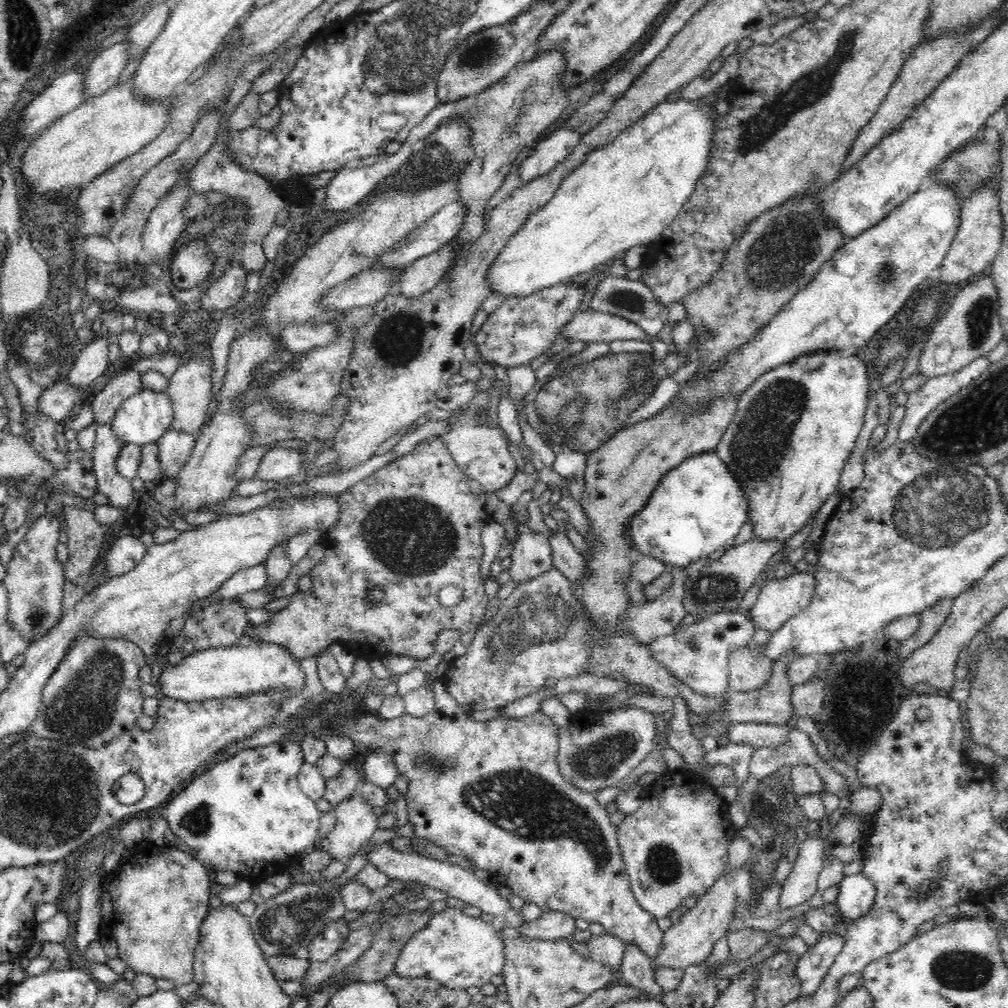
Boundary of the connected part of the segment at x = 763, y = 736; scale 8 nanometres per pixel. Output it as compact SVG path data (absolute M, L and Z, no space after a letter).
M741 722L728 725L727 736L729 742L749 744L754 748L779 747L786 742L787 734L793 724L776 725L772 723Z

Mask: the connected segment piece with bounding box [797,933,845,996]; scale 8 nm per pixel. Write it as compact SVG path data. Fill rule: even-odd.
M826 933L815 946L809 946L809 950L799 956L797 976L802 982L803 994L812 996L817 992L844 946L844 937Z

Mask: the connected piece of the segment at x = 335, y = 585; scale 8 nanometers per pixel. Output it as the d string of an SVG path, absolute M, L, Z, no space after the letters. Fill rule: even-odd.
M432 436L432 438L426 438L423 442L420 442L414 450L402 456L402 458L398 458L381 467L371 476L358 482L353 488L337 495L340 500L340 518L338 518L336 524L333 524L324 533L323 539L320 540L320 544L323 546L324 556L323 560L315 568L312 568L312 571L308 575L312 580L311 591L306 594L298 591L292 596L288 607L275 613L267 623L258 625L257 627L251 625L247 628L245 635L248 636L248 638L256 636L261 642L279 644L287 648L287 650L294 655L294 658L299 661L303 658L314 656L317 652L325 650L334 642L340 643L345 650L352 653L355 657L361 657L367 661L374 660L375 658L381 659L382 656L390 652L392 654L414 657L418 661L422 661L426 657L434 654L434 644L436 644L438 634L440 634L442 630L454 628L460 630L460 639L453 649L448 652L446 659L449 661L450 659L464 655L466 650L468 650L468 645L472 642L478 630L478 625L482 620L482 616L486 614L486 606L488 606L489 602L488 596L484 593L484 579L480 573L480 562L482 562L483 558L481 534L484 525L492 520L490 515L486 513L484 502L480 500L479 496L470 491L467 479L468 477L462 473L462 470L456 465L456 461L452 459L450 452L446 451L446 445L444 445L442 438L440 436ZM449 584L458 585L460 588L464 589L464 598L462 598L460 604L445 608L445 606L440 604L438 593L443 586ZM376 585L384 587L384 598L382 598L382 602L378 602L378 604L371 604L365 596L366 593Z

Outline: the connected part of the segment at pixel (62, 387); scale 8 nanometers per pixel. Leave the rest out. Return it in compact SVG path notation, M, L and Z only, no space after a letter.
M59 379L42 392L37 403L40 413L59 422L72 416L88 397L84 390L74 388L66 380Z

